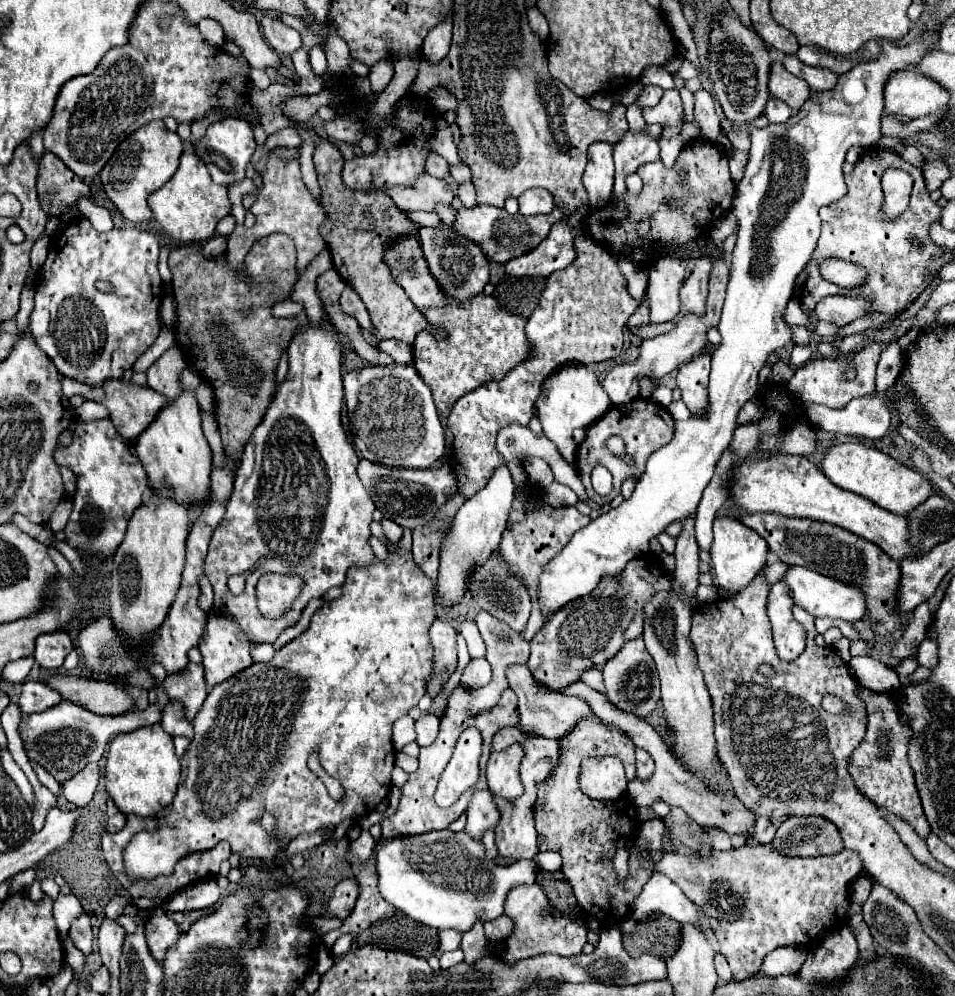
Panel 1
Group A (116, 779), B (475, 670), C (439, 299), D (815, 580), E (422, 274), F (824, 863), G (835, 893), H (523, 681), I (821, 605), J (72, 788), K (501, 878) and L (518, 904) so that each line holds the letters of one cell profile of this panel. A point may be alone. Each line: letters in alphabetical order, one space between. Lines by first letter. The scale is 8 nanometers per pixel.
A
B
C E
D I
F G
H
J
K
L

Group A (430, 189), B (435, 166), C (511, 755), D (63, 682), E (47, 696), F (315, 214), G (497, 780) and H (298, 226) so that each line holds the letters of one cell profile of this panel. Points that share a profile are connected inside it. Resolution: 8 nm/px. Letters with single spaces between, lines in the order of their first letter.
A
B
C G
D
E
F H

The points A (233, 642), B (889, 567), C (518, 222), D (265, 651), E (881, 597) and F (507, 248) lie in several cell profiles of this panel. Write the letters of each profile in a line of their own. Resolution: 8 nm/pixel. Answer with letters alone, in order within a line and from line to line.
A
B E
C F
D

